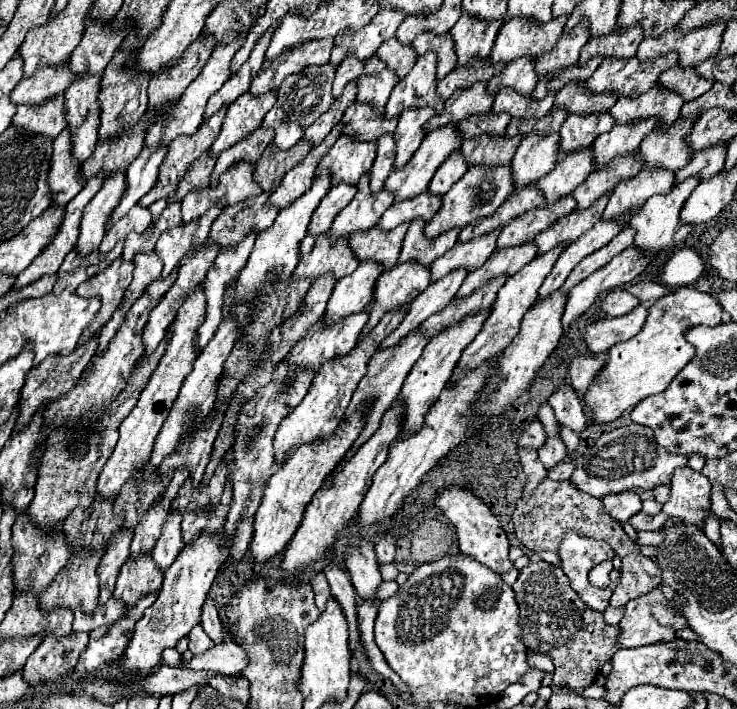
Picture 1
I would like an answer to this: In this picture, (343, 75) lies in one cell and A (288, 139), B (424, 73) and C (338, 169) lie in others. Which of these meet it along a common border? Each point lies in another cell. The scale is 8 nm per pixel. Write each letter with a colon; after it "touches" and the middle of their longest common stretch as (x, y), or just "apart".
A: touches (332, 84)
B: apart
C: apart

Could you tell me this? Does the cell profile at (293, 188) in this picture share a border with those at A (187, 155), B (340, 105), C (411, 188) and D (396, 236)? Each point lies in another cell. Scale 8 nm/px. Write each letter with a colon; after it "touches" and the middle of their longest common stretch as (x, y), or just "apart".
A: apart
B: touches (327, 135)
C: apart
D: apart

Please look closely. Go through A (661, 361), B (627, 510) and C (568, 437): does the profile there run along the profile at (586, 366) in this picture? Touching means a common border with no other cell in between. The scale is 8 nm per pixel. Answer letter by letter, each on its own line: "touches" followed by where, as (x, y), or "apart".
A: touches (594, 380)
B: apart
C: apart

